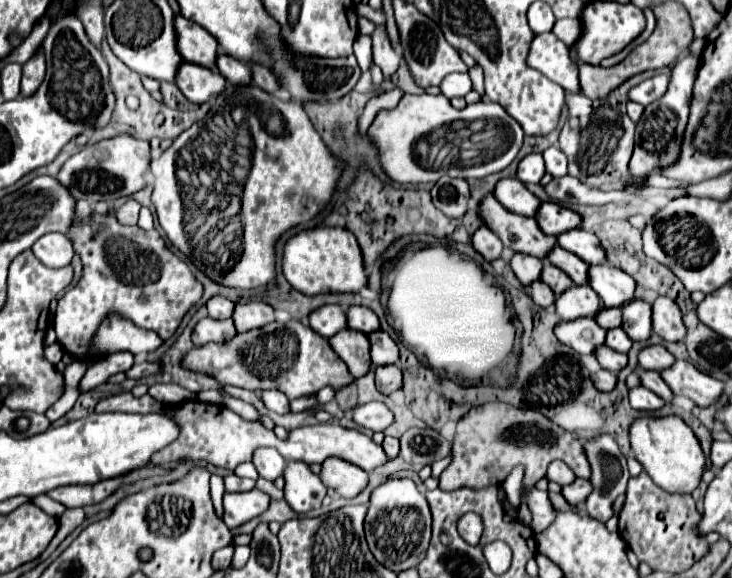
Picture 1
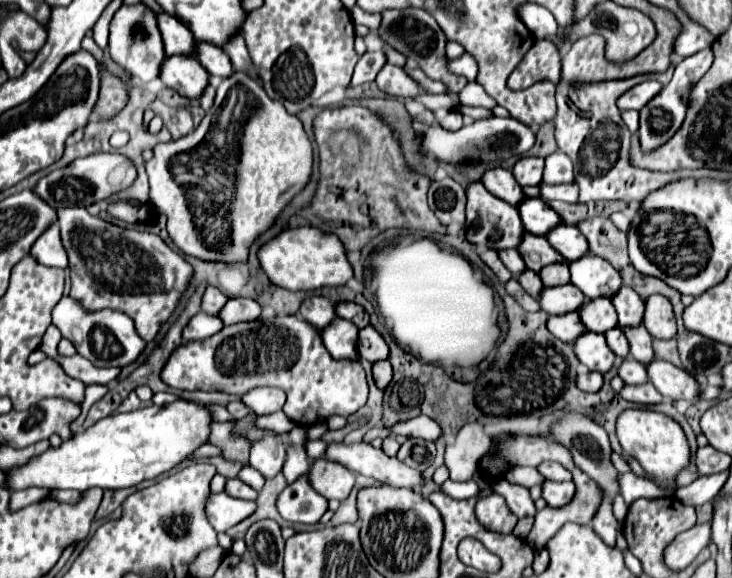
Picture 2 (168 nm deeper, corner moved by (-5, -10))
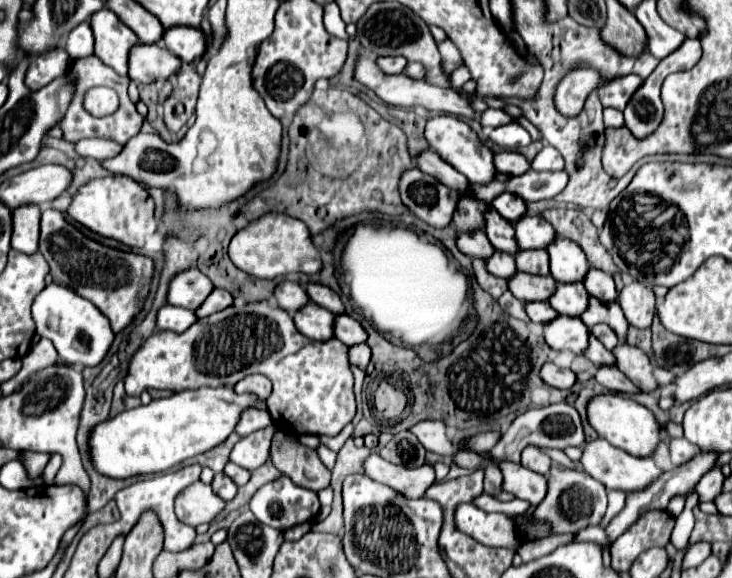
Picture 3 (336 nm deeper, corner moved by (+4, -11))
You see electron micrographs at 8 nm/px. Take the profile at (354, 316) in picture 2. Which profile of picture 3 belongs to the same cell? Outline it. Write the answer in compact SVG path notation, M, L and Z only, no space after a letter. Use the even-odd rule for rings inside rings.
M309 283L307 287L307 293L309 293L309 299L325 309L329 309L333 315L341 315L345 313L345 307L341 303L341 297L331 291L329 287L323 287L323 285L315 285L315 283Z

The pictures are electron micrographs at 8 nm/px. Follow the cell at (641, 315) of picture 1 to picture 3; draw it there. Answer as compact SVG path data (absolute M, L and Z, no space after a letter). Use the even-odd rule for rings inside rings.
M591 269L587 273L583 285L587 287L589 295L595 295L595 299L603 299L603 303L615 303L619 297L613 277L599 269Z

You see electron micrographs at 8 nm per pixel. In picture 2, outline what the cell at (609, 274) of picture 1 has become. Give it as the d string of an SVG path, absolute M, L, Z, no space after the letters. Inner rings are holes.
M584 254L582 258L568 262L570 282L580 288L586 298L612 298L612 294L622 286L620 274L600 256Z

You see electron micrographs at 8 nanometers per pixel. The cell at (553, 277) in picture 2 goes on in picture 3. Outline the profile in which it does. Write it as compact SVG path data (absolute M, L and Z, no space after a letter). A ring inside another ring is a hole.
M541 249L521 251L515 257L515 263L517 263L517 271L529 273L529 275L549 275L547 251L541 251Z

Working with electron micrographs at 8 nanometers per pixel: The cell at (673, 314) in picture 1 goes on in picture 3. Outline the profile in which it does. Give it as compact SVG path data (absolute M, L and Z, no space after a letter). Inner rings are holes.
M631 281L619 293L619 305L627 321L637 329L649 329L655 317L655 295L639 281Z

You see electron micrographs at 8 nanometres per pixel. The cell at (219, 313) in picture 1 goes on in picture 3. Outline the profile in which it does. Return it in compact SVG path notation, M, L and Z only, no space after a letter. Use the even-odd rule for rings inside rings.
M193 267L189 271L179 273L171 281L167 301L171 305L197 311L201 303L211 295L211 291L213 291L213 283L207 279L207 275L203 275L197 267Z

